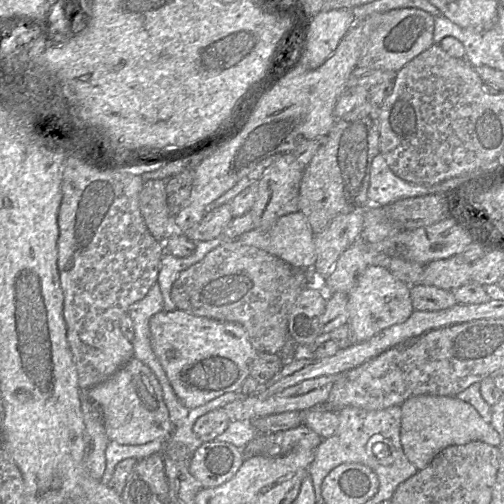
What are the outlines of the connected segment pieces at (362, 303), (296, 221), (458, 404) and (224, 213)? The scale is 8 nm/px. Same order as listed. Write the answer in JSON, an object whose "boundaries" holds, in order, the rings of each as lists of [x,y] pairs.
{"boundaries":[[[[368,265],[348,294],[347,325],[353,344],[366,341],[393,325],[405,322],[413,312],[411,286],[395,277],[387,268]]],[[[296,211],[279,217],[268,231],[253,228],[236,238],[297,268],[314,266],[314,234],[306,217]]],[[[417,395],[405,400],[400,409],[402,450],[418,471],[424,469],[441,450],[450,445],[470,441],[482,441],[496,447],[500,444],[500,436],[496,430],[482,419],[472,405],[456,397]]],[[[224,203],[208,210],[198,224],[183,234],[193,242],[212,240],[222,235],[223,229],[232,219],[230,204]]]]}

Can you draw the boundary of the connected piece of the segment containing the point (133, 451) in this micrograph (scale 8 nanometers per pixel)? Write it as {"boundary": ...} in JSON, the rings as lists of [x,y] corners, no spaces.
{"boundary":[[[153,440],[141,445],[120,445],[116,441],[109,441],[105,456],[106,467],[101,481],[108,484],[117,464],[128,458],[142,460],[152,454],[161,453],[164,449],[164,440]]]}

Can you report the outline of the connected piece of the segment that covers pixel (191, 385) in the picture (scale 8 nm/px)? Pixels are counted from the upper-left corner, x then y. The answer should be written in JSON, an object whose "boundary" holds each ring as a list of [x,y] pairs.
{"boundary":[[[161,311],[149,320],[152,349],[158,358],[169,383],[179,399],[187,407],[201,406],[227,392],[238,392],[244,380],[250,376],[250,363],[257,354],[245,329],[237,323],[196,316],[185,311]]]}

